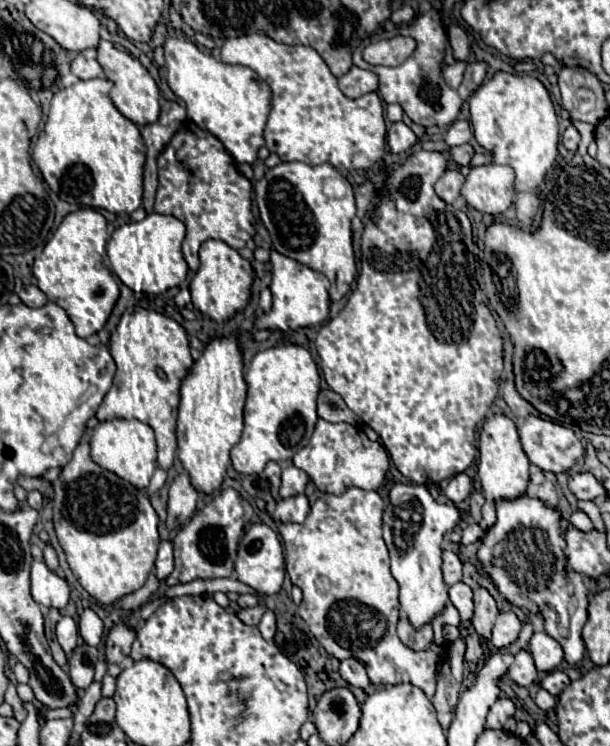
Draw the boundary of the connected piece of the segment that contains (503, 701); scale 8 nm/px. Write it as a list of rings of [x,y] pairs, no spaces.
[[[499,698],[491,710],[489,710],[489,716],[487,716],[487,728],[495,728],[495,730],[501,730],[503,724],[507,722],[507,718],[511,718],[515,714],[515,704],[509,700],[509,698]]]

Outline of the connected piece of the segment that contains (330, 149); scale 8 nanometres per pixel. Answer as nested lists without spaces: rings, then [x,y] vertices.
[[[249,34],[229,38],[221,46],[221,62],[241,64],[255,70],[273,92],[273,108],[265,128],[265,146],[275,152],[283,162],[305,162],[309,166],[331,164],[337,170],[369,170],[385,152],[385,120],[383,106],[377,92],[369,92],[363,98],[349,98],[339,90],[337,78],[331,74],[323,58],[309,46],[287,46],[271,40],[265,34]]]

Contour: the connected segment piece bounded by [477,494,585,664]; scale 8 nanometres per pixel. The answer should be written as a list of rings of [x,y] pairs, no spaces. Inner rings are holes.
[[[527,494],[517,500],[497,502],[497,522],[487,530],[477,556],[483,562],[485,572],[495,580],[503,598],[529,614],[541,616],[545,620],[545,632],[563,646],[565,660],[569,664],[579,664],[585,656],[585,644],[581,634],[571,634],[573,620],[569,618],[569,600],[573,588],[565,582],[569,572],[565,570],[565,540],[559,528],[559,518],[561,516],[555,508],[547,508],[543,502],[529,498]],[[501,542],[509,542],[509,570],[495,564],[493,548]]]

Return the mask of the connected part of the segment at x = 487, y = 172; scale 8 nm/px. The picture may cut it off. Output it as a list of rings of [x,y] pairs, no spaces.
[[[477,166],[471,168],[469,176],[465,178],[461,196],[481,214],[501,214],[513,206],[513,180],[515,174],[509,166]]]

